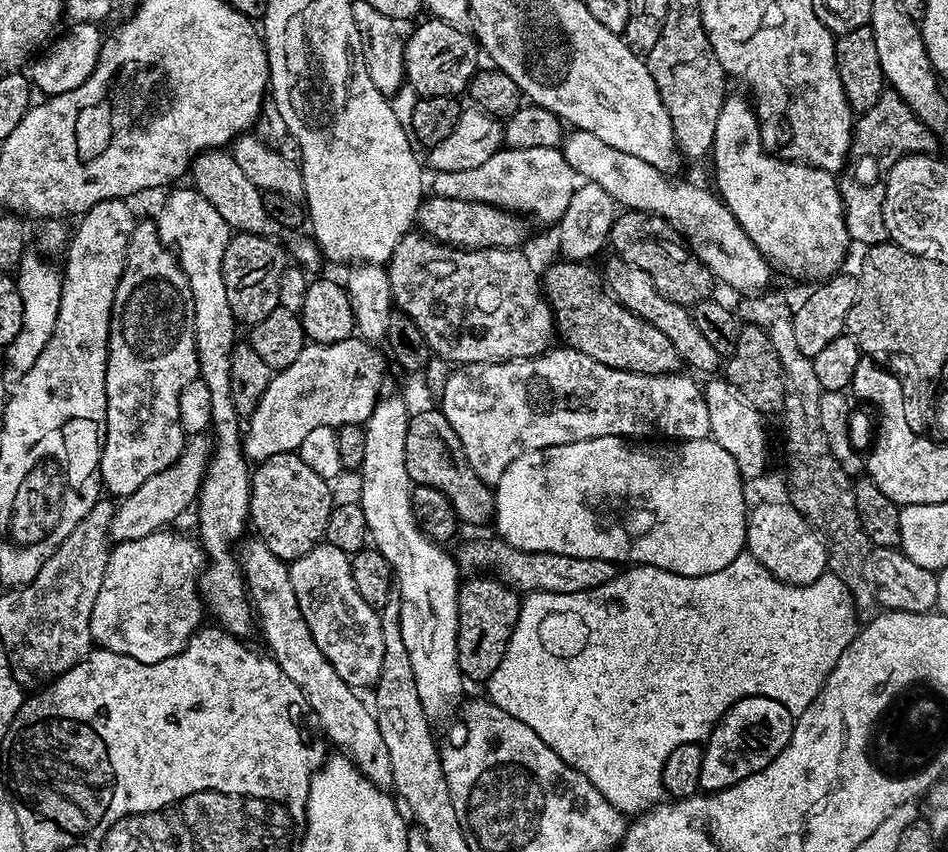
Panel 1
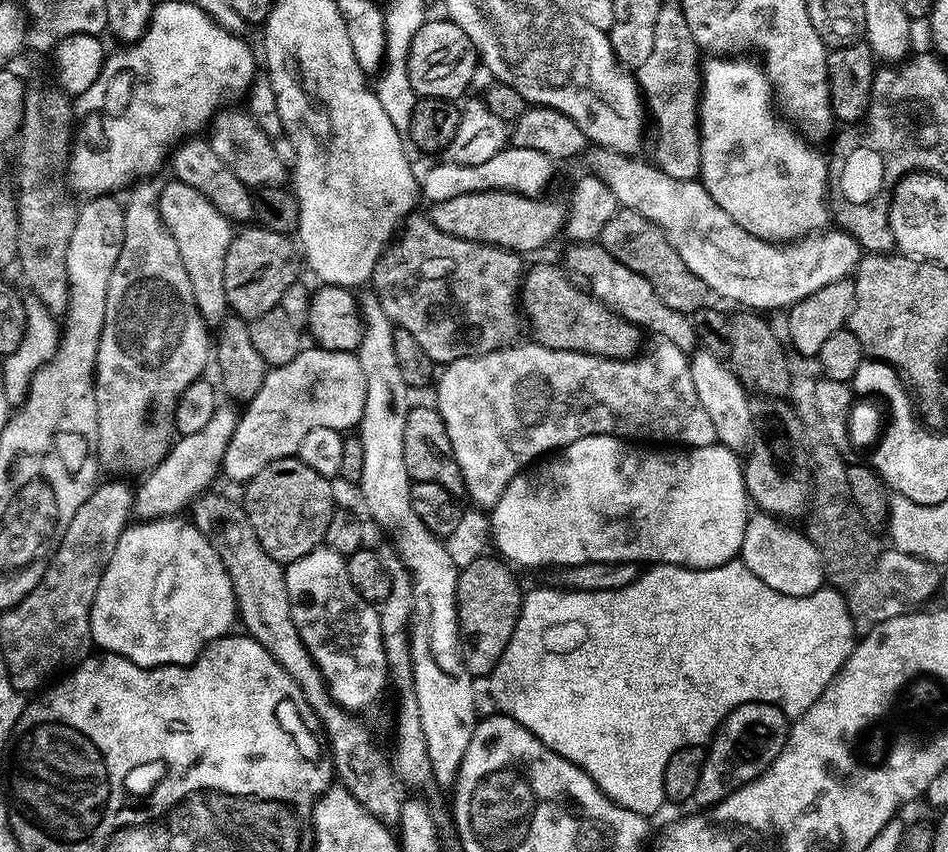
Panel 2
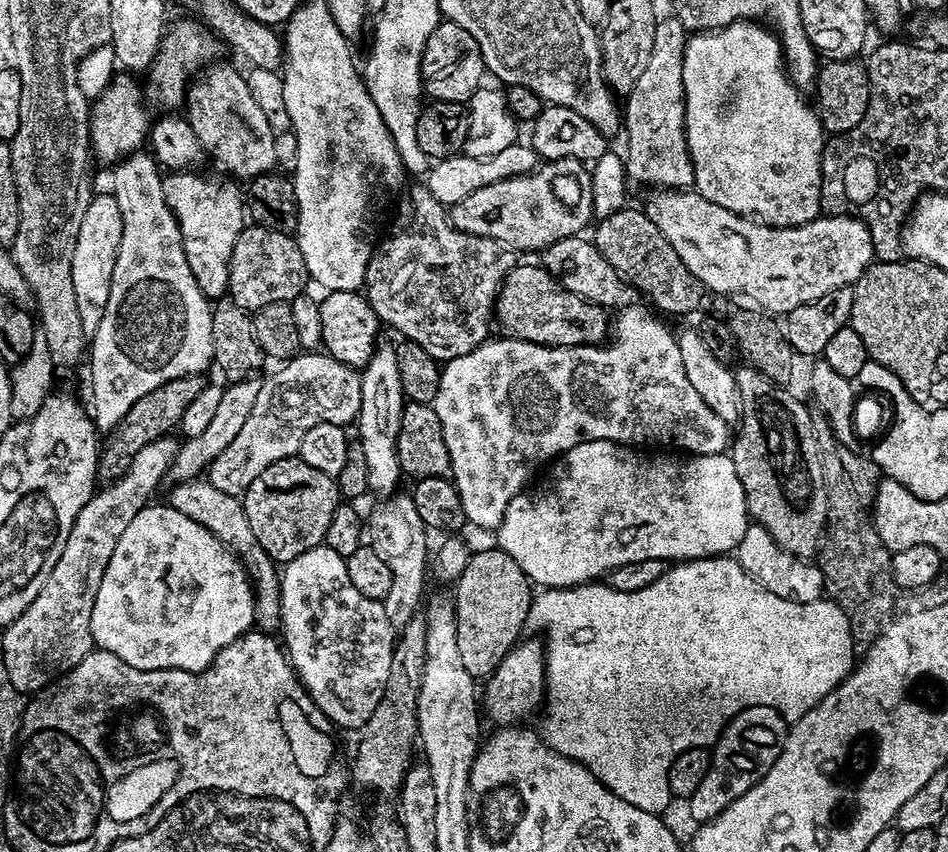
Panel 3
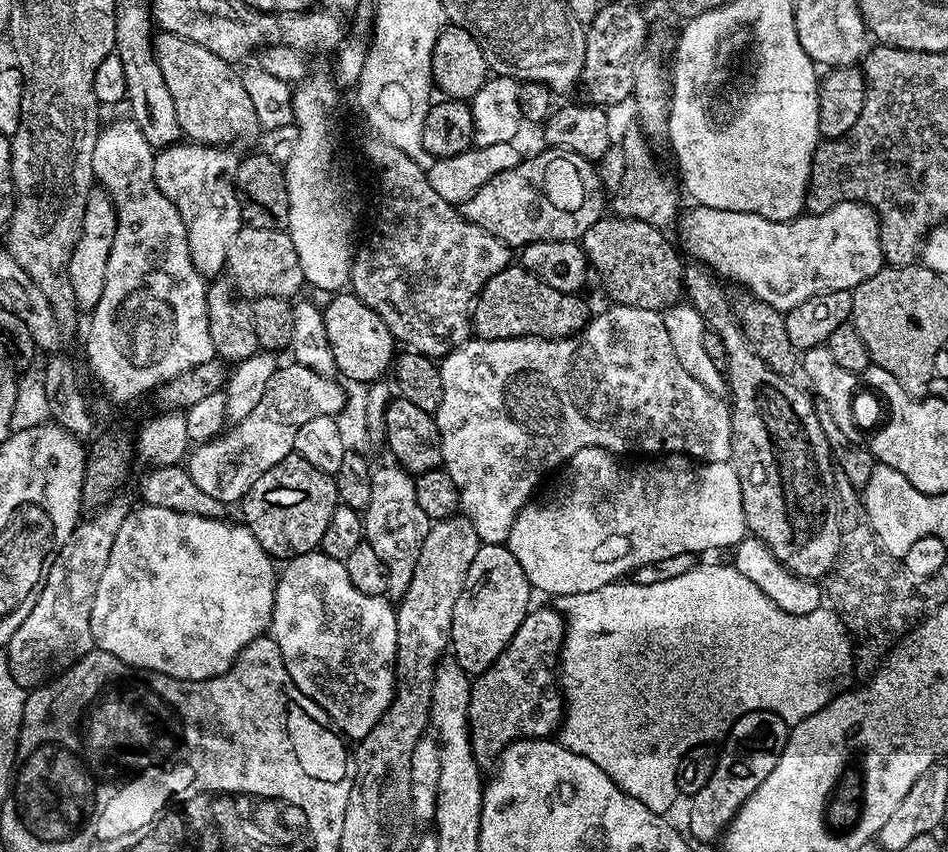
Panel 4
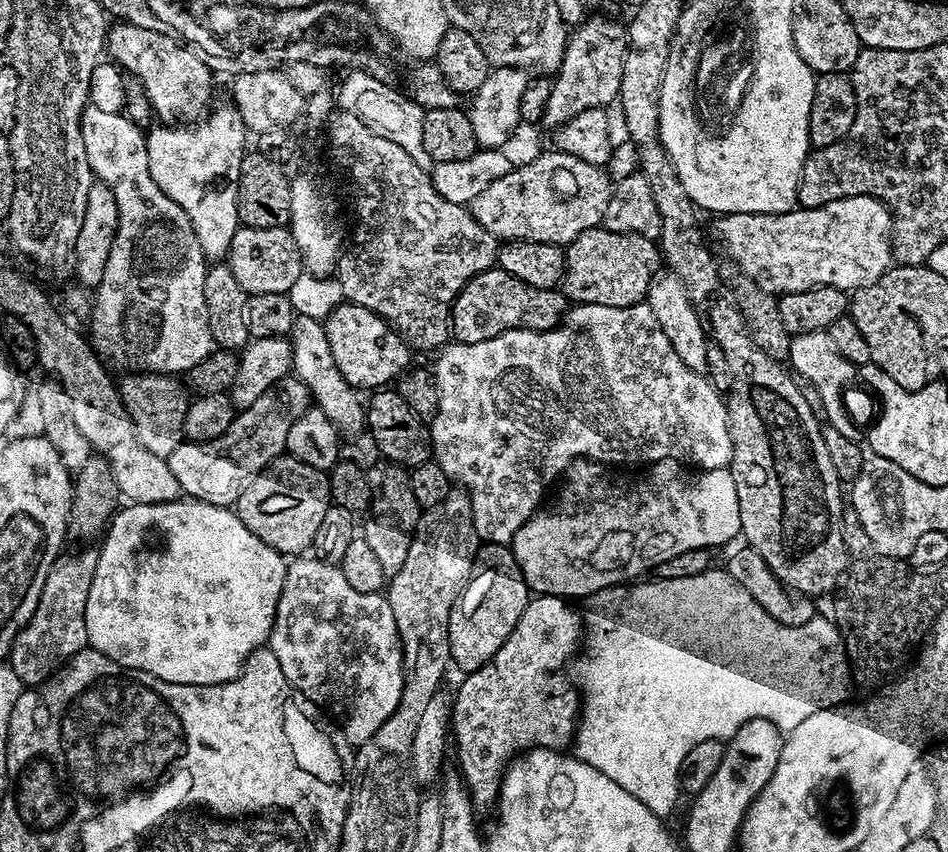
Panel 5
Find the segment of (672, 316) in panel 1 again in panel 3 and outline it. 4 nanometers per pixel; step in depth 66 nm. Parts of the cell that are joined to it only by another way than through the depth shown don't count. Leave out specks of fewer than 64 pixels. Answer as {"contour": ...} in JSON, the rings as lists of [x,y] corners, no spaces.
{"contour":[[[581,234],[562,238],[554,242],[549,248],[543,249],[539,253],[539,263],[556,279],[566,290],[586,298],[591,304],[597,304],[598,307],[605,310],[623,310],[633,307],[637,303],[638,293],[634,285],[618,274],[606,258],[597,250],[595,243],[591,239],[587,240],[587,235]]]}

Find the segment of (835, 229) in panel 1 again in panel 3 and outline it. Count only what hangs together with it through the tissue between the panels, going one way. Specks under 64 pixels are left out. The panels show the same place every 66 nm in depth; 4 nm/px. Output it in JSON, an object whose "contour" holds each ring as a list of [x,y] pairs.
{"contour":[[[755,19],[735,20],[733,24],[725,24],[715,30],[705,30],[689,35],[684,46],[682,86],[684,87],[684,133],[696,179],[694,188],[702,198],[706,198],[718,206],[726,206],[726,210],[739,216],[759,220],[760,223],[767,224],[769,228],[796,228],[821,215],[820,159],[824,153],[826,133],[820,124],[820,117],[815,107],[809,101],[807,104],[800,97],[803,96],[801,89],[793,84],[791,76],[788,75],[784,50],[780,47],[780,38],[771,27],[765,26]]]}

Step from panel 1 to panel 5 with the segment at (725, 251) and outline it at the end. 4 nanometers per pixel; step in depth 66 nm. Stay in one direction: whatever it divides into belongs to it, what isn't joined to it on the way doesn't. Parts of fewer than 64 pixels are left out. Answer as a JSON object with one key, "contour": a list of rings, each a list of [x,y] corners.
{"contour":[[[872,196],[844,197],[821,208],[795,207],[782,214],[717,215],[716,236],[732,260],[740,263],[743,275],[773,294],[801,292],[811,288],[830,286],[855,290],[865,288],[893,267],[891,250],[893,213],[887,204]]]}

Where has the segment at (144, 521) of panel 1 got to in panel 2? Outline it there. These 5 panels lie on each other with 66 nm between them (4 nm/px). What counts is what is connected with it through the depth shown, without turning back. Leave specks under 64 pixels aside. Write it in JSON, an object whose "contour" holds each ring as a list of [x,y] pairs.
{"contour":[[[231,403],[217,405],[212,418],[205,428],[197,433],[180,436],[172,445],[166,458],[145,473],[134,492],[133,513],[143,521],[160,519],[164,516],[177,515],[183,507],[191,505],[197,496],[203,495],[210,487],[210,482],[221,471],[228,440],[237,428],[239,411]]]}

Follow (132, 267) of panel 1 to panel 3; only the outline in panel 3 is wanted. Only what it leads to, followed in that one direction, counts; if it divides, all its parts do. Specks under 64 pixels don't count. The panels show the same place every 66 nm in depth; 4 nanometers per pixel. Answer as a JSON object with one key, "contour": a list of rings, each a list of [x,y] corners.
{"contour":[[[137,150],[125,156],[111,170],[111,195],[118,202],[118,210],[122,210],[122,246],[118,246],[118,258],[114,262],[114,278],[110,282],[110,298],[106,298],[106,314],[102,314],[102,322],[98,322],[98,330],[90,337],[90,356],[92,352],[92,408],[90,415],[99,431],[104,434],[111,433],[118,426],[118,422],[142,394],[150,394],[150,390],[158,390],[166,382],[183,376],[198,376],[207,373],[207,368],[213,367],[214,330],[212,329],[213,305],[207,296],[198,290],[198,282],[194,282],[194,274],[190,274],[190,265],[186,263],[186,252],[182,250],[182,236],[174,214],[166,206],[166,198],[162,194],[162,172],[154,163],[153,157],[147,151]]]}

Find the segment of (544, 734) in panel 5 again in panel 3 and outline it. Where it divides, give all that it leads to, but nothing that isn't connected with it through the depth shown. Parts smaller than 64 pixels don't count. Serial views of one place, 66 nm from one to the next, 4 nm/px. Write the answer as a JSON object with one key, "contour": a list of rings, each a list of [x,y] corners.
{"contour":[[[521,639],[487,677],[482,688],[482,712],[496,726],[516,726],[541,711],[544,702],[544,646],[539,639]]]}

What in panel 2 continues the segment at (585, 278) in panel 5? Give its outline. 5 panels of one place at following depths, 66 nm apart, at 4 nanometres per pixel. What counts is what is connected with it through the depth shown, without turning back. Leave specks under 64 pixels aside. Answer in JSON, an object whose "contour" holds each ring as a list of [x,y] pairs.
{"contour":[[[620,208],[606,222],[598,242],[607,252],[614,254],[614,258],[618,258],[622,266],[630,266],[630,270],[642,274],[642,278],[646,278],[646,282],[654,286],[654,294],[658,294],[658,298],[662,298],[666,306],[685,314],[705,307],[707,300],[704,299],[709,299],[710,296],[708,287],[689,270],[682,258],[678,258],[678,250],[670,246],[664,231],[654,226],[654,222],[642,218],[642,214],[632,212],[628,208]]]}

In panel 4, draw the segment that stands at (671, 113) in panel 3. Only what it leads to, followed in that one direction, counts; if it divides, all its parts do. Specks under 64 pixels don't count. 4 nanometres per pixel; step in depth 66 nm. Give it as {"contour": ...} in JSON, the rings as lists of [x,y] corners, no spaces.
{"contour":[[[639,130],[626,133],[622,145],[626,154],[626,170],[623,171],[622,182],[619,183],[616,192],[611,193],[611,211],[622,220],[641,220],[655,228],[668,230],[668,227],[671,224],[673,227],[678,220],[676,192],[652,157],[653,145]]]}

